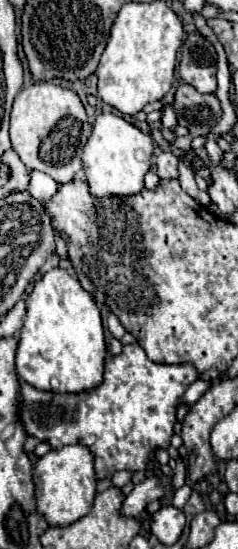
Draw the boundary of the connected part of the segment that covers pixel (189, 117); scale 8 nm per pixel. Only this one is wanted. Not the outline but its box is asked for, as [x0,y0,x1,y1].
[174,84,222,136]

